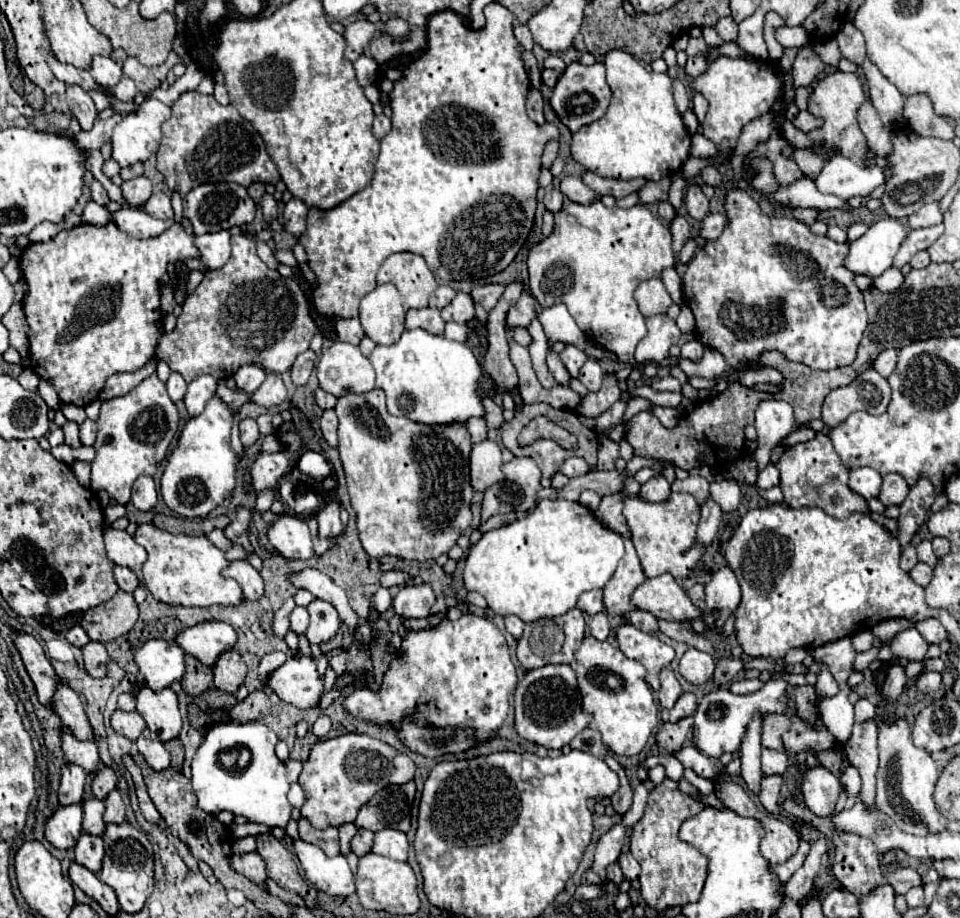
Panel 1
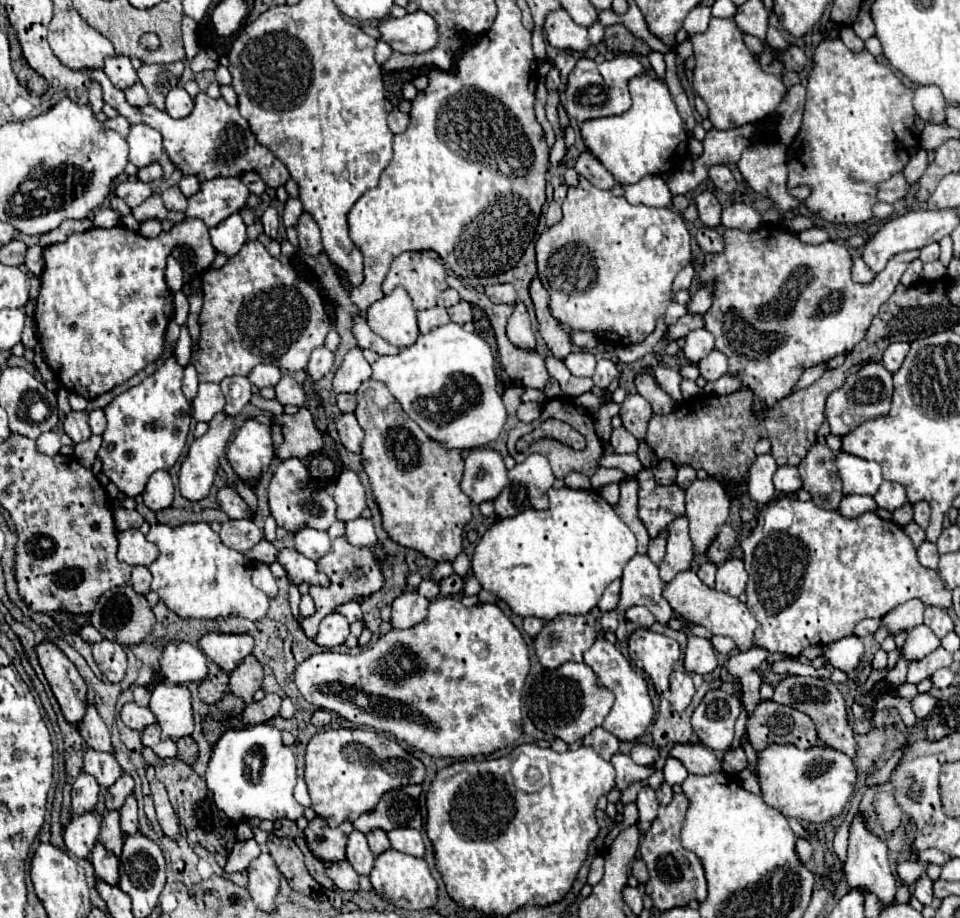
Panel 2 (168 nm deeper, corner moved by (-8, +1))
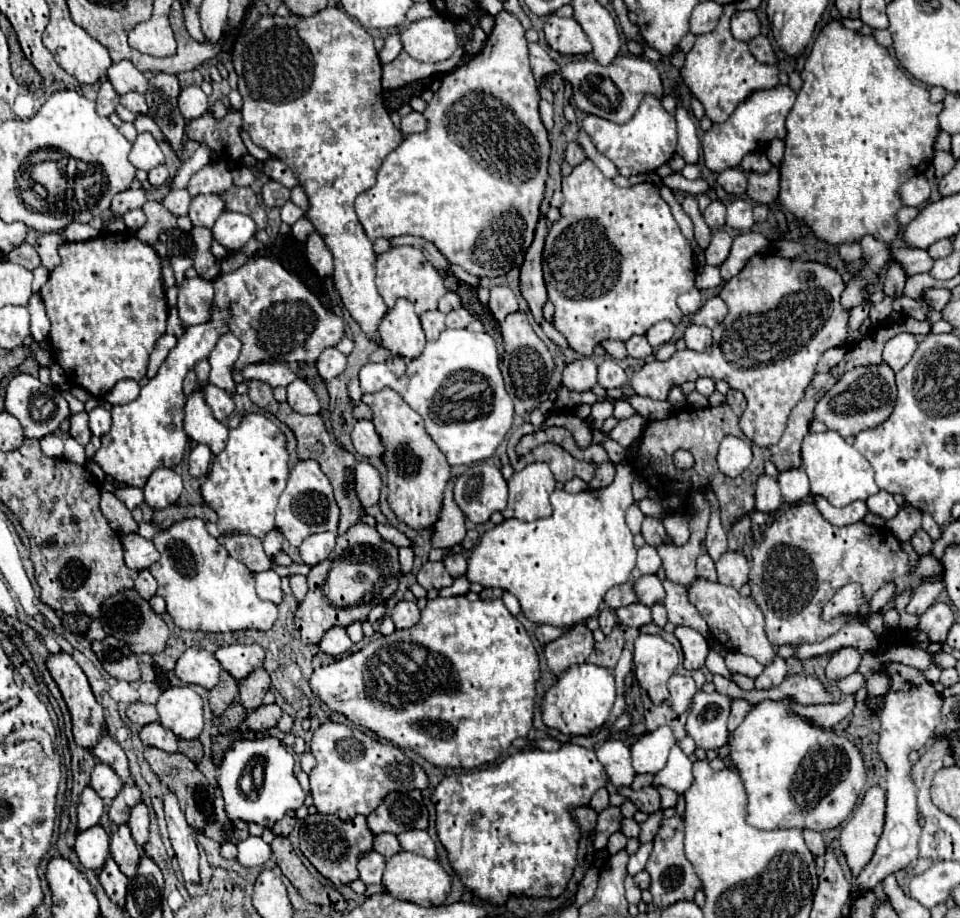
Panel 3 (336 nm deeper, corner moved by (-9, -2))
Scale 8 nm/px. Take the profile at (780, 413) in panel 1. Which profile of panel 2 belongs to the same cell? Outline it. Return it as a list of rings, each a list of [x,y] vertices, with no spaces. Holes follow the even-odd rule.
[[[771,454],[757,456],[757,460],[751,466],[749,472],[749,496],[757,504],[767,504],[775,496],[775,486],[773,486],[773,474],[777,470],[777,464]]]

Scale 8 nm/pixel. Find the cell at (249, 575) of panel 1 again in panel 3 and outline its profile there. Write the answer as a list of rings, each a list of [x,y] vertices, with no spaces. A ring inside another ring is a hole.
[[[272,569],[256,573],[256,593],[260,599],[272,601],[278,605],[282,601],[282,595],[284,595],[280,589],[280,577]]]

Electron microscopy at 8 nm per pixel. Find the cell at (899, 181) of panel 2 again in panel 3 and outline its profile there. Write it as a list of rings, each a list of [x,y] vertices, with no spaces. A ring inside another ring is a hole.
[[[916,175],[916,177],[912,177],[900,185],[898,195],[900,195],[900,201],[904,205],[922,207],[930,197],[930,185],[928,185],[924,175]]]

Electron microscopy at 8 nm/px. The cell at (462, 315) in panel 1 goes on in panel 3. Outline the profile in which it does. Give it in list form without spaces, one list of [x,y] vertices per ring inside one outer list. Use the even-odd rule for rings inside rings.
[[[460,307],[460,309],[454,309],[446,315],[446,327],[452,327],[452,329],[458,329],[458,327],[468,327],[468,323],[472,321],[472,315]]]

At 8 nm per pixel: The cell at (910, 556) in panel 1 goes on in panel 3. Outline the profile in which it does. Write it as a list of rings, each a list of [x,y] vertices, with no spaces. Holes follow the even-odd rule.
[[[902,505],[898,515],[890,521],[886,521],[886,527],[900,539],[900,541],[910,541],[914,533],[920,529],[920,519],[922,513],[910,505]]]

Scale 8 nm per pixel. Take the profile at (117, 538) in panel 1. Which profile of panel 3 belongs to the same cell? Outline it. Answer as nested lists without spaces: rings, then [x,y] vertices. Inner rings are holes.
[[[128,533],[122,537],[122,547],[124,547],[124,561],[126,567],[142,571],[148,569],[152,563],[156,563],[160,559],[156,547],[152,545],[152,541],[140,537],[138,533]]]

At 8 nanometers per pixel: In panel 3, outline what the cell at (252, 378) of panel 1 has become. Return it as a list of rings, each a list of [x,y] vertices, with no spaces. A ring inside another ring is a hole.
[[[258,363],[258,365],[250,365],[242,371],[244,379],[252,381],[262,381],[266,385],[274,387],[286,387],[288,383],[292,383],[296,379],[296,375],[282,363]]]

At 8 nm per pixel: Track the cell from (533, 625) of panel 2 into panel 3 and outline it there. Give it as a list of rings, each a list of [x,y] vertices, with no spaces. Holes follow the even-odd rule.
[[[538,625],[538,627],[536,627],[536,639],[538,639],[542,645],[558,639],[562,633],[564,633],[564,629],[554,627],[554,625]]]

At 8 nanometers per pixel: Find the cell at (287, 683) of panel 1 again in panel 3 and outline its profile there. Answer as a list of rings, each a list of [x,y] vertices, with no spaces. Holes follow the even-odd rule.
[[[458,595],[428,601],[422,609],[422,619],[414,627],[382,635],[364,645],[364,649],[314,669],[310,689],[324,705],[342,713],[348,721],[374,731],[402,749],[416,751],[436,767],[472,769],[494,761],[514,739],[528,735],[538,677],[538,653],[526,629],[504,607],[502,599],[478,599],[472,603]]]

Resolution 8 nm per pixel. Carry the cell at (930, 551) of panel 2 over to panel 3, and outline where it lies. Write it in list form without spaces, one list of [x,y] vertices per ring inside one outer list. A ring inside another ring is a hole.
[[[918,529],[916,535],[912,537],[912,547],[914,547],[914,551],[916,551],[920,557],[922,557],[922,555],[928,555],[930,549],[932,549],[932,545],[934,545],[934,541],[932,541],[930,535],[928,535],[926,531],[922,531],[922,529]]]

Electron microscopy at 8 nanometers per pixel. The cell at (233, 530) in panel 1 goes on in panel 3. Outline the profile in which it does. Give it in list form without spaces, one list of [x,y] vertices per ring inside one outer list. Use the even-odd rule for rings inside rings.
[[[184,519],[174,523],[170,529],[158,531],[152,539],[154,547],[160,551],[160,559],[150,567],[150,573],[158,581],[158,595],[166,601],[166,611],[174,619],[180,629],[188,631],[244,631],[258,629],[268,631],[278,615],[278,609],[270,601],[262,601],[254,591],[254,575],[252,571],[238,559],[230,557],[218,539],[214,539],[202,519]]]

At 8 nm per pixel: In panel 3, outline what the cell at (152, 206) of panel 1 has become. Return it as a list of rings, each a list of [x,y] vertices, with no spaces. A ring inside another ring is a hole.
[[[172,189],[166,197],[164,197],[164,207],[168,211],[172,211],[174,215],[188,215],[188,205],[190,205],[192,197],[186,189]]]

